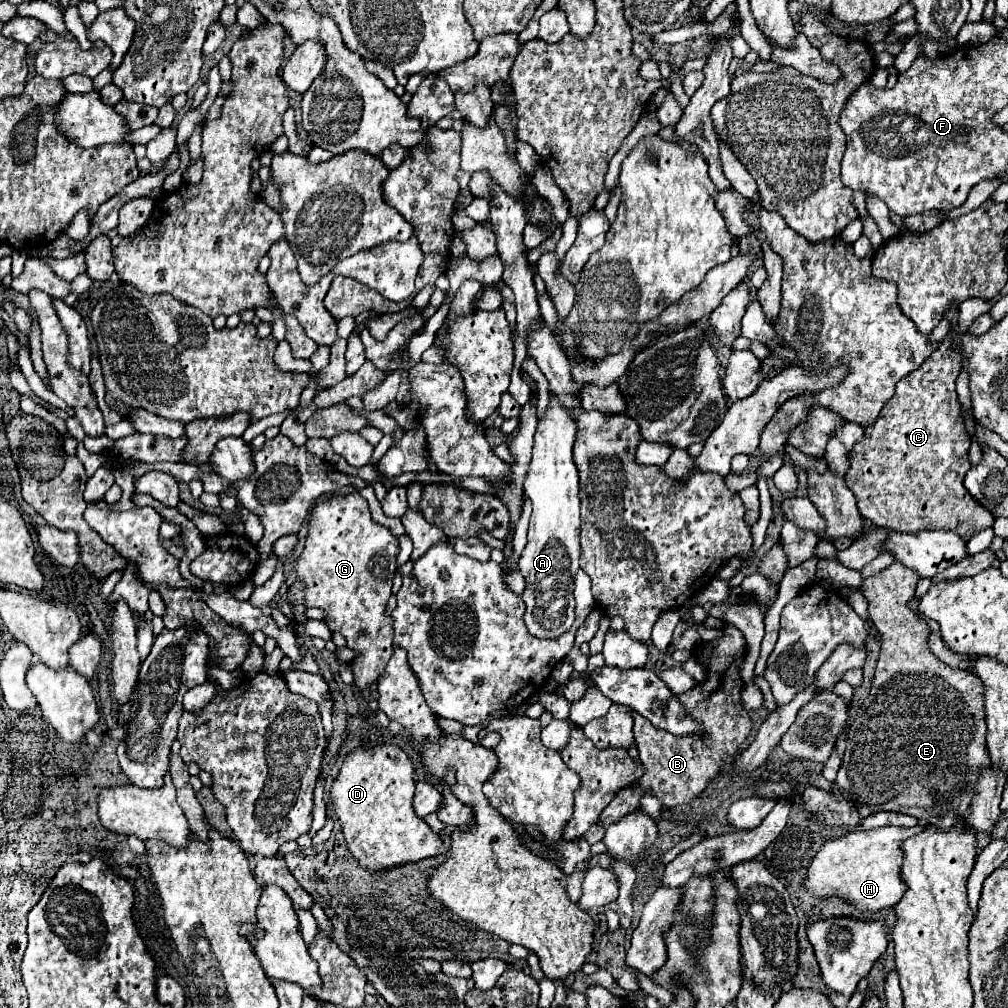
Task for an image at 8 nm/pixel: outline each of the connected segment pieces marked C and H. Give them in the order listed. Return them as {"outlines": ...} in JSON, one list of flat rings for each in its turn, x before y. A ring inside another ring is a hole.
{"outlines":[[[948,334,941,347,931,353,919,369,907,373,897,381,895,395,883,405,879,419,863,427,865,437,849,451,851,467,845,473,845,483,857,499,861,517,875,527,885,527,901,533,920,530,953,531,963,541,969,541,975,533,993,527,993,515,985,507,981,507,963,485,965,473,971,469,967,455,971,439,965,433,961,403,955,391,955,379,961,371,961,361,963,355,957,335]],[[881,827,875,831,853,831,845,837,827,841,809,863,803,887,819,899,835,895,859,911,893,907,905,891,905,885,899,879,899,865,903,863,901,837,911,837,911,829],[905,831,909,831,909,835,903,835]]]}

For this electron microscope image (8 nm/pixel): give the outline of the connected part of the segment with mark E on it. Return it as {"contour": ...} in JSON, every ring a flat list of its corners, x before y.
{"contour":[[893,563,887,569,883,569,879,575,867,577,863,579,863,595,869,601,869,617,875,623,877,631,883,635,883,645,881,645,881,653,879,653,879,661,877,661,877,669,875,669,875,681,871,683,871,691,867,695,867,699,859,705,857,717,851,719,849,729,847,729,847,749,843,755,843,763,841,769,837,773,835,783,849,793,849,799,855,803,855,807,859,807,859,813,863,817,869,817,873,813,881,813,881,811,897,811,897,813,905,813,911,815,915,819,919,819,921,823,935,823,943,829,953,825,953,819,961,815,961,819,967,819,969,815,969,803,975,795,975,779,979,779,979,771,983,771,983,763,987,763,989,753,985,749,985,711,983,711,983,685,981,679,977,675,967,675,967,671,951,671,945,663,941,663,927,647,927,635,929,635,929,627,925,623,923,617,917,617,911,609,909,609,909,599,913,599,913,593,919,581,919,575,915,575,915,571,909,571,909,567,903,567,901,563]]}

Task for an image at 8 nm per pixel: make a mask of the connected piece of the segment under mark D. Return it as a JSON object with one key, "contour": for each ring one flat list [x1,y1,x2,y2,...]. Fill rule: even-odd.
{"contour":[[377,745,355,749,345,757,341,773,331,787,331,797,343,827,347,849,359,861,359,867,377,875,445,853,439,835,413,813,413,791,413,763,403,749,395,745]]}

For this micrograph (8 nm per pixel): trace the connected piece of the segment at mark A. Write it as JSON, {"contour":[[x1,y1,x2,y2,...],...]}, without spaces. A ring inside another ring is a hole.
{"contour":[[551,393,549,409,537,423,533,459,529,463,523,491,533,503,527,547,519,559,519,571,525,577,523,601,527,605,525,623,531,635,555,639,571,629,575,619,573,573,579,569,579,475,573,463,575,415]]}

